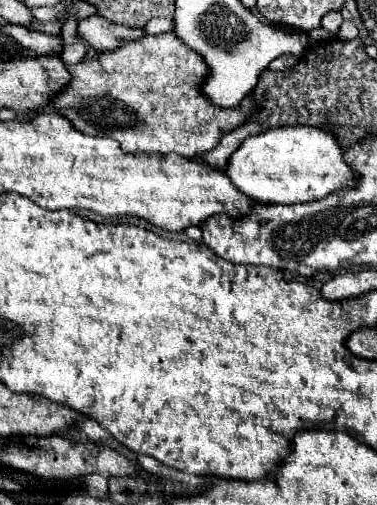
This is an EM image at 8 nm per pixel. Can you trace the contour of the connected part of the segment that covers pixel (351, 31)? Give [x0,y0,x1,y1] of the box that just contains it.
[337,21,359,40]

